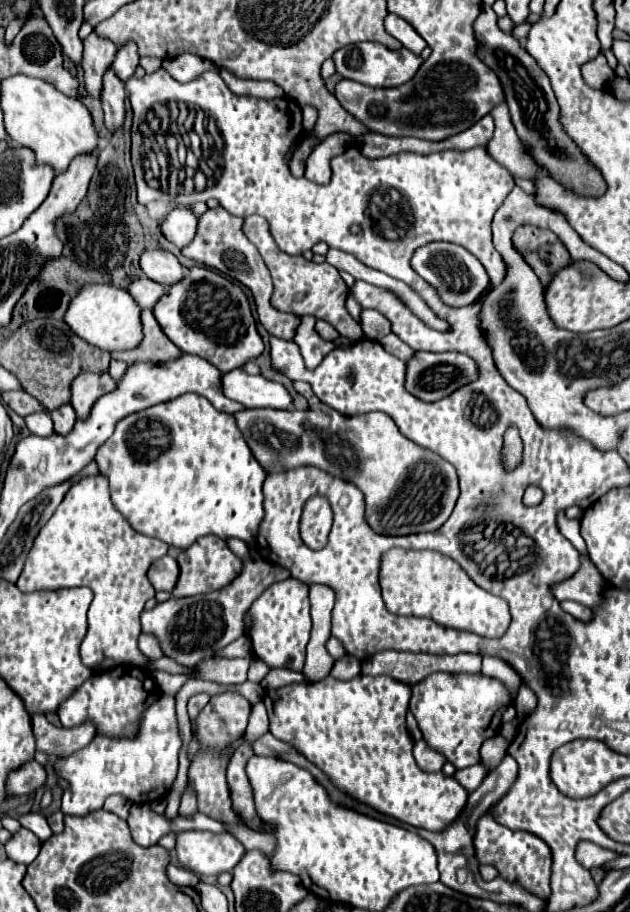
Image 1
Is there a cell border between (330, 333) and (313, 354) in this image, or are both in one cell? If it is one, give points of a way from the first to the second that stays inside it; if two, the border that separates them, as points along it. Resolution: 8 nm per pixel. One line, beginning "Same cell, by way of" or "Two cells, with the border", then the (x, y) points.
Two cells, with the border (317, 319), (317, 322), (314, 326), (314, 332), (318, 333), (319, 336), (321, 336), (326, 341), (334, 341)

